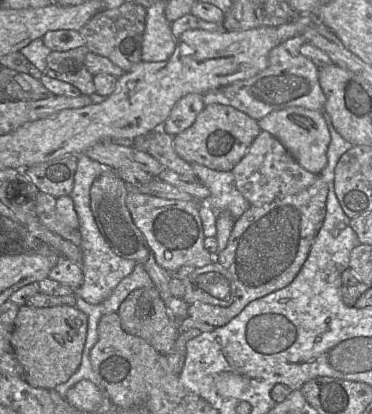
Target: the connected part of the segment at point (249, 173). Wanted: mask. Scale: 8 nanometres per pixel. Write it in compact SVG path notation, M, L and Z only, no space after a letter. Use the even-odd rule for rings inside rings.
M264 130L253 140L232 173L236 188L253 206L262 206L296 194L310 187L318 176L303 168L277 138Z

